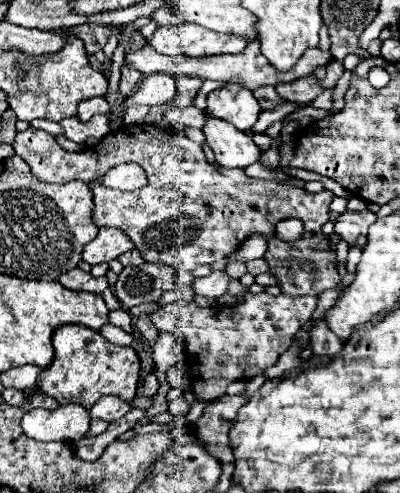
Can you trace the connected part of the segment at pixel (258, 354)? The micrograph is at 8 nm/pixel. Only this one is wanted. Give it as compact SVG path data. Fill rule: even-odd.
M266 292L256 296L248 294L244 304L232 308L200 308L196 302L188 304L178 300L154 312L152 322L160 332L168 330L184 340L194 360L192 394L198 402L214 402L218 396L224 396L224 390L230 382L252 380L264 372L264 368L274 366L290 348L290 340L298 332L300 324L310 320L312 312L316 310L316 302L318 298L314 296L290 298L286 294L268 296Z

